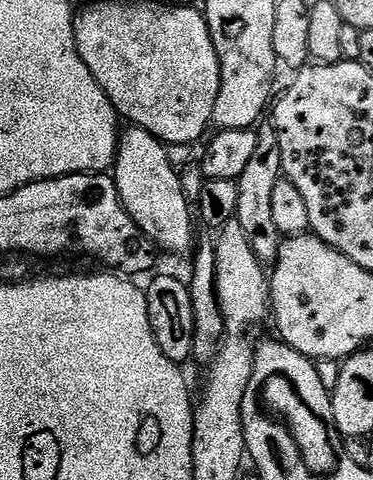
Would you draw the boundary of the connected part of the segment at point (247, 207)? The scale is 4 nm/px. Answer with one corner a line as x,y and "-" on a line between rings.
264,123
259,126
256,133
258,147
254,150
254,156
251,157
250,163
246,166
246,171
235,181
238,187
238,211
236,212
236,221
246,231
246,240
249,241
250,247
254,250
254,255
266,266
275,266
278,259
278,251
282,235
278,231
278,226
274,224
272,217
272,193
274,187
282,179
282,170
280,160
282,151
278,143
278,135
271,124

